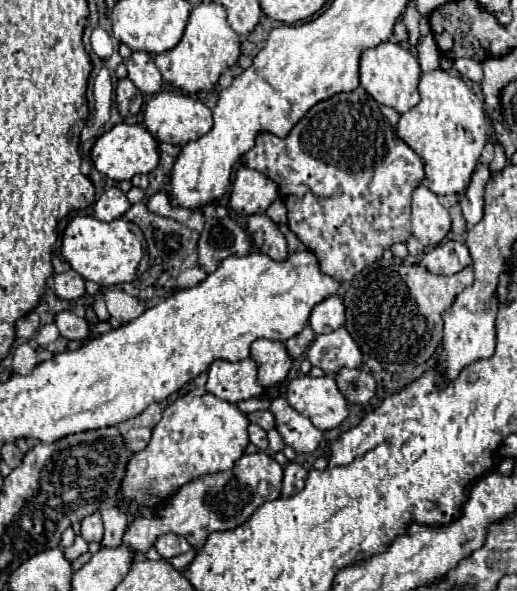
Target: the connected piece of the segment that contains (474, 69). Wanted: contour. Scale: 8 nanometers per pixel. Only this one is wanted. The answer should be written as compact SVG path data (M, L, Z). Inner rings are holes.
M456 59L454 61L454 69L462 75L468 77L474 83L482 83L484 79L484 71L482 71L482 63L476 59Z

